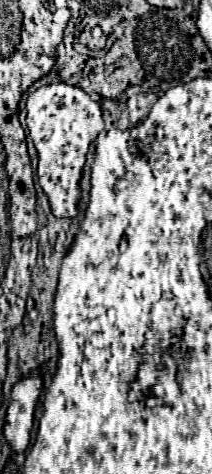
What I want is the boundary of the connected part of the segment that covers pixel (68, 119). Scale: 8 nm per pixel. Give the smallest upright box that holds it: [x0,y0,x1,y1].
[27,84,103,218]

